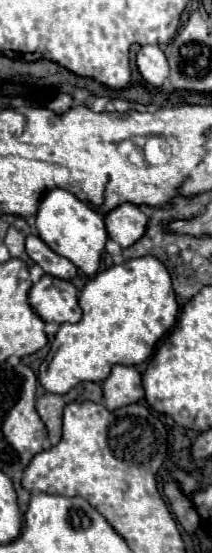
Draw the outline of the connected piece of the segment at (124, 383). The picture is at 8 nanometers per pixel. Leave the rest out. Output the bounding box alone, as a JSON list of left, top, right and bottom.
[103,365,145,409]

